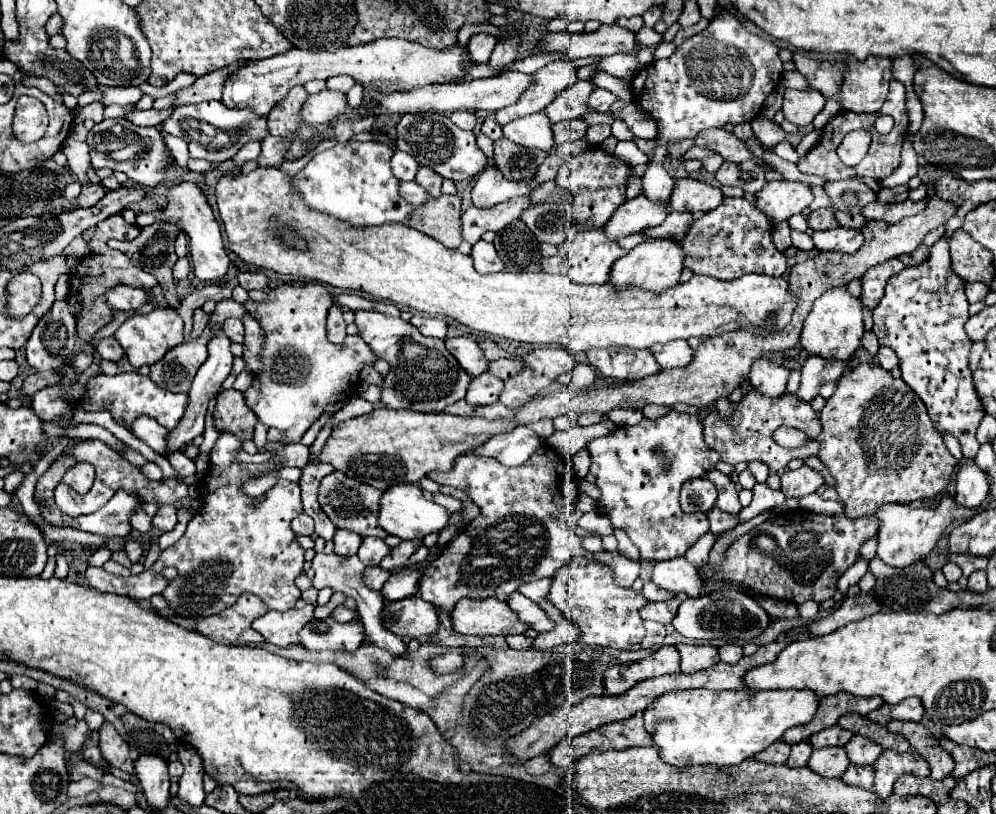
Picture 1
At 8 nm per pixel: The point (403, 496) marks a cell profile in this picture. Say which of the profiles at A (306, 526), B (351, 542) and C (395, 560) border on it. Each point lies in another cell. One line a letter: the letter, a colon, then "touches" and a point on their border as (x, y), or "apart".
A: apart
B: apart
C: touches (413, 539)

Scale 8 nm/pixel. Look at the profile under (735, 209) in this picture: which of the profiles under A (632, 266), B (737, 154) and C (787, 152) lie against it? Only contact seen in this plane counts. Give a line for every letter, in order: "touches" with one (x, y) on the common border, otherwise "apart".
A: touches (683, 257)
B: apart
C: apart

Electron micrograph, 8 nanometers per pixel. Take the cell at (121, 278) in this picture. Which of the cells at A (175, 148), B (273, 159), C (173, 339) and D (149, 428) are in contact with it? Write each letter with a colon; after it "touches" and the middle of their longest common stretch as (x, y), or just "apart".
A: apart
B: apart
C: touches (119, 344)
D: apart

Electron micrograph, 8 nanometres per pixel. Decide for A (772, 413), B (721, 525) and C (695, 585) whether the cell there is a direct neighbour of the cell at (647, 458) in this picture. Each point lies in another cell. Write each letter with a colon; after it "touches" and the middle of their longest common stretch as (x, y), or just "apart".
A: touches (707, 443)
B: touches (707, 520)
C: touches (670, 558)

